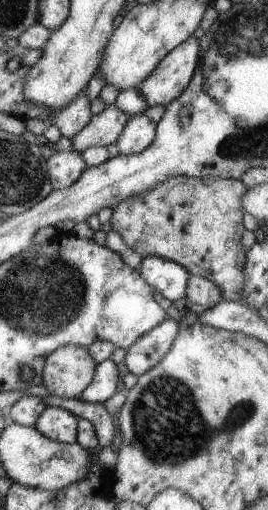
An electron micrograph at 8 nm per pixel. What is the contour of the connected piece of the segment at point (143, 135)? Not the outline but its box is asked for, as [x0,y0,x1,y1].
[117,111,157,156]

